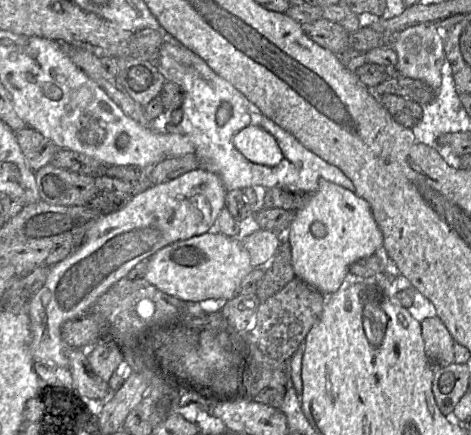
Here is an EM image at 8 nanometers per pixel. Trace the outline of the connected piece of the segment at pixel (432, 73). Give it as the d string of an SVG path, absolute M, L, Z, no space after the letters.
M419 24L400 31L392 49L397 54L395 67L401 76L423 81L434 91L439 89L445 54L435 27Z

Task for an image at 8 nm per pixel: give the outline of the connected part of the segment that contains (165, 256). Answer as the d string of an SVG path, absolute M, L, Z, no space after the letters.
M219 232L176 241L148 259L144 279L164 293L185 302L230 300L238 295L241 281L253 269L241 238L231 238Z

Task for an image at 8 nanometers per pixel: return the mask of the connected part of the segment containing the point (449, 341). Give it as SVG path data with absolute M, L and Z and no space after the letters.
M438 316L426 318L421 322L421 334L425 355L435 373L454 362L455 341Z

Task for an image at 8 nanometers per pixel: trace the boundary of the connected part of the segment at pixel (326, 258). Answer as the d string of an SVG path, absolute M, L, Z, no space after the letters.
M320 178L317 190L308 196L301 209L294 212L295 217L286 232L285 239L291 248L295 277L322 294L336 292L349 272L350 265L355 261L382 251L383 235L374 220L369 203L337 184Z

